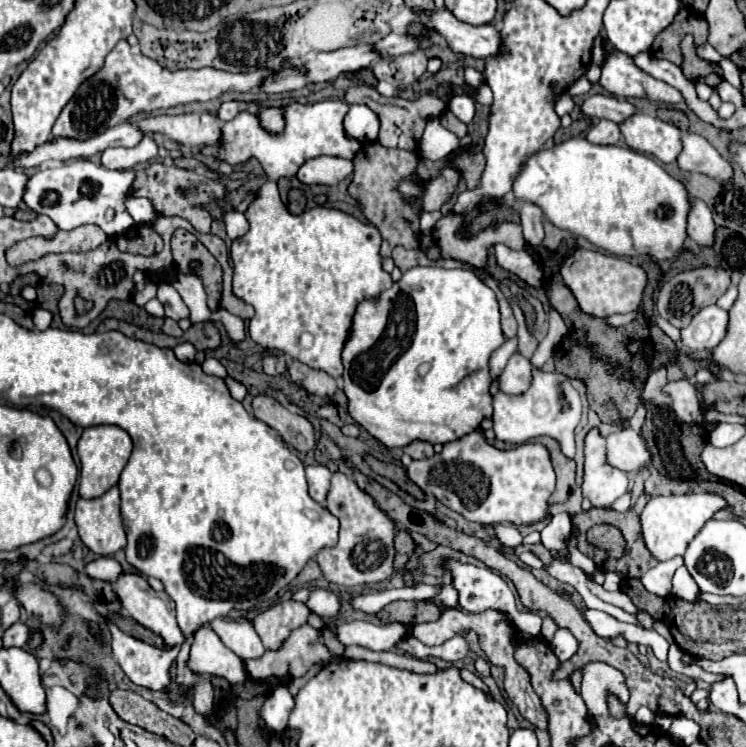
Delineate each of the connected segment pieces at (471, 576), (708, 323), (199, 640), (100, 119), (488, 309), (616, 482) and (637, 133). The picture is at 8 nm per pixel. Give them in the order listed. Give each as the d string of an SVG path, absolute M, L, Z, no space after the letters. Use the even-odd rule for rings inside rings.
M446 558L444 570L450 574L452 584L454 584L456 592L458 592L458 602L460 602L460 606L462 606L464 610L484 612L484 610L492 608L492 610L500 610L500 612L510 612L510 614L514 616L514 624L518 624L522 630L526 630L526 632L538 636L542 620L536 618L536 616L532 616L532 622L534 622L534 624L530 624L530 616L520 614L520 612L516 610L516 604L514 604L514 600L512 600L512 592L510 592L508 584L506 584L498 574L490 572L490 568L478 568L478 566L474 566L474 564L466 564L466 562L460 562L460 560L456 560L456 558Z
M706 306L692 318L692 322L680 330L680 350L694 352L714 348L726 336L728 312L718 306Z
M202 626L194 634L186 664L196 674L222 676L232 684L244 682L248 678L242 660L222 644L220 636L210 626Z
M120 40L112 52L106 56L106 64L100 72L96 72L90 80L86 80L80 90L76 92L76 96L64 106L62 114L58 116L54 128L52 128L52 136L54 138L80 138L80 140L88 140L94 138L96 134L102 134L106 128L112 128L124 120L128 120L130 116L138 114L138 112L150 112L150 110L158 110L158 108L170 108L176 104L186 104L186 102L194 102L194 100L212 100L218 98L222 94L230 94L230 92L252 92L256 90L256 86L260 86L260 78L264 78L264 74L272 74L272 70L266 72L248 72L248 74L228 74L222 70L212 70L212 68L200 68L200 70L166 70L162 68L156 60L146 58L142 54L132 54L130 46L126 40Z
M434 266L410 268L380 296L362 300L354 312L342 350L348 414L386 448L404 448L416 440L432 442L432 446L448 444L464 434L472 434L484 418L492 418L490 354L502 342L496 296L474 272ZM422 362L430 362L432 368L418 380L416 368Z
M596 428L586 434L584 440L584 480L582 480L582 496L592 502L592 506L610 506L616 498L626 494L628 490L628 476L622 470L606 466L606 442L604 436Z
M636 112L618 126L624 142L632 150L642 154L652 154L666 164L676 162L682 150L682 142L680 142L682 132L676 126L662 122L660 118L648 116L644 112Z

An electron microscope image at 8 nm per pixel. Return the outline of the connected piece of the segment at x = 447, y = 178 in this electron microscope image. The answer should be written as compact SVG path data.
M442 168L440 174L426 184L426 194L424 194L424 210L434 212L440 210L450 196L456 192L460 182L460 172L456 168Z

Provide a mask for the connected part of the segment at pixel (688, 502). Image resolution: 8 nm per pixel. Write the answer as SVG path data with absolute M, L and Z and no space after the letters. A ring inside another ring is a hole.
M700 492L684 496L652 496L640 514L644 544L656 560L670 560L674 556L682 556L690 540L712 518L712 514L722 508L726 508L726 500L718 494Z

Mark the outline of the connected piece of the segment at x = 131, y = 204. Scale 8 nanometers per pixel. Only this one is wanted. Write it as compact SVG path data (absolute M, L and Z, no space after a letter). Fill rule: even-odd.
M128 194L128 198L124 200L124 206L128 206L128 214L132 214L136 224L152 224L158 218L150 200L146 200L146 198L138 198L138 196Z

